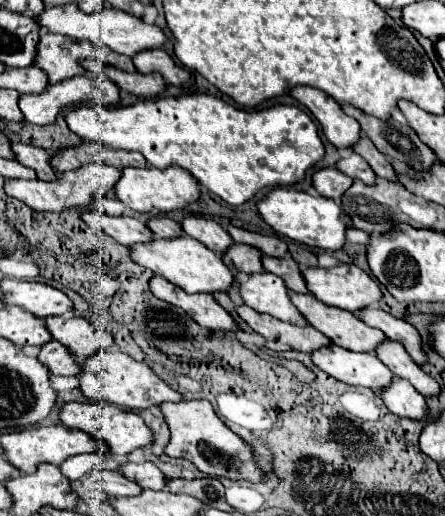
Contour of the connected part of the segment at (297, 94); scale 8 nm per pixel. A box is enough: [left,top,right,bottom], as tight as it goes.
[289,86,361,148]

